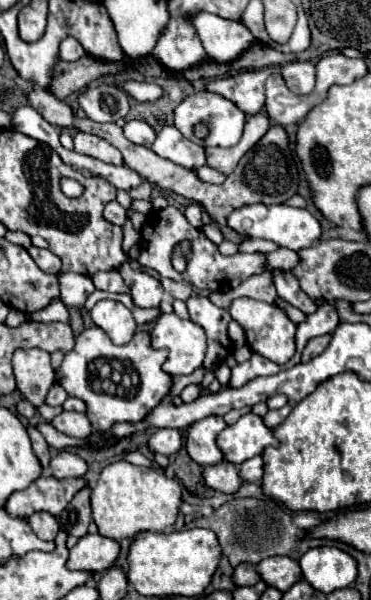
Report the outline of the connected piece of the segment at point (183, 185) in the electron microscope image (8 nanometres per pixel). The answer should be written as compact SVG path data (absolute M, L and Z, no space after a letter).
M33 89L31 93L27 93L29 97L29 103L33 109L37 109L41 113L41 117L45 121L49 121L51 125L55 127L67 127L67 129L77 129L77 131L83 131L83 133L91 133L91 135L97 135L105 141L109 141L111 145L115 145L121 153L123 153L123 159L125 159L125 165L129 165L133 171L137 171L141 177L145 177L149 183L155 183L157 187L165 189L165 191L173 191L177 195L183 195L187 199L193 199L197 201L199 205L205 207L211 223L223 233L223 237L231 243L243 243L247 241L249 237L233 231L229 225L227 225L227 217L233 209L239 209L243 205L249 205L249 203L285 203L289 201L295 193L297 193L297 187L299 187L299 173L297 173L297 167L295 167L295 161L293 161L293 155L289 151L289 139L287 139L287 133L281 125L271 125L271 129L263 135L263 141L259 141L251 151L247 151L243 155L243 159L239 161L237 169L227 175L225 183L221 185L213 185L213 183L205 183L197 177L197 173L193 169L187 169L187 167L181 167L181 165L175 165L173 161L167 161L163 157L159 157L157 153L153 153L151 149L147 147L141 147L141 145L135 145L131 141L125 139L123 135L123 129L117 127L115 123L95 123L91 119L79 119L71 107L65 103L65 101L59 101L53 93L47 93L43 89Z

